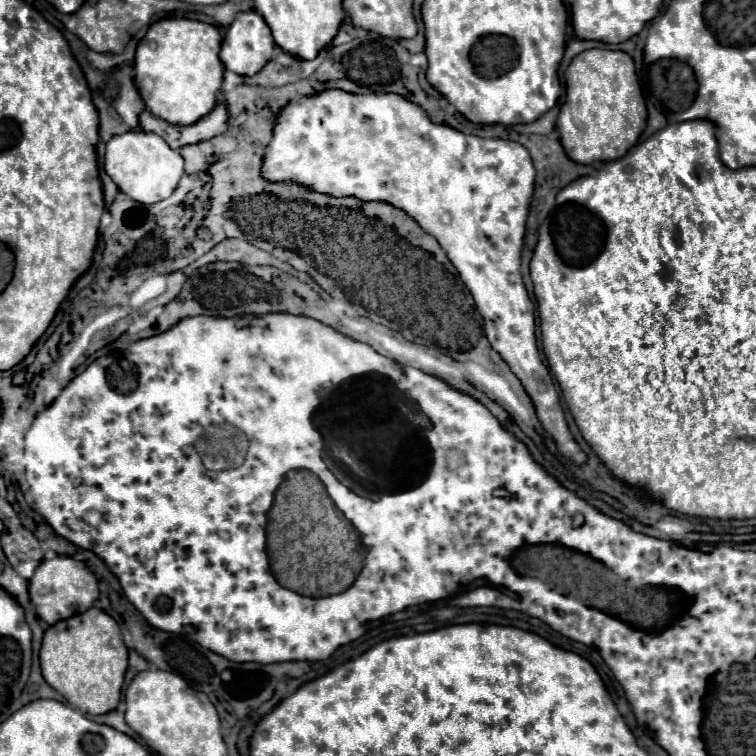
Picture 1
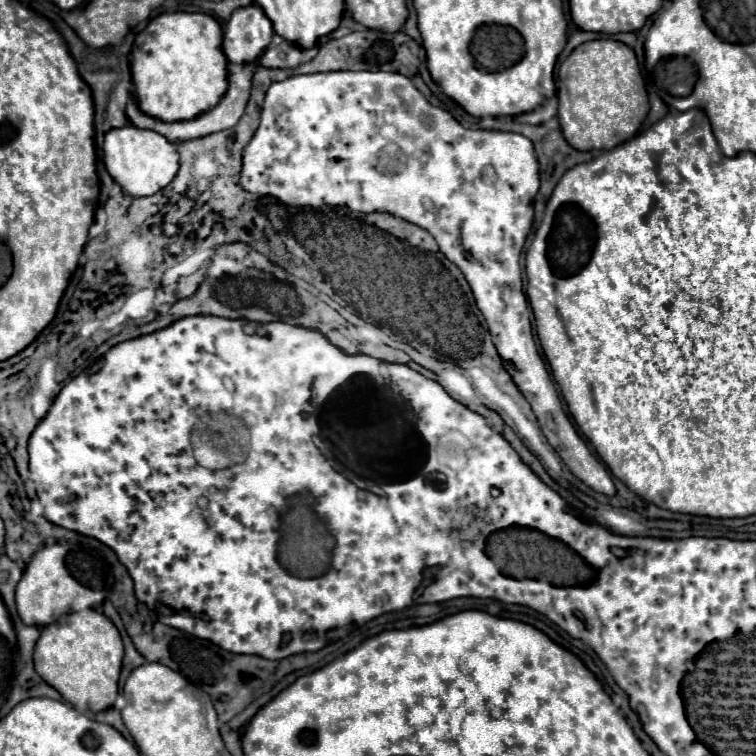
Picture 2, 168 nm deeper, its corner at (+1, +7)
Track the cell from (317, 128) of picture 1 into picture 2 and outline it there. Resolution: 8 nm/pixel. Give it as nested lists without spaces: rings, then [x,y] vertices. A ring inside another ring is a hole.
[[[331,71],[331,73],[311,73],[311,75],[297,75],[297,77],[289,77],[281,83],[273,83],[267,91],[263,109],[261,109],[261,123],[259,129],[255,131],[253,139],[249,141],[249,145],[243,149],[243,169],[241,169],[241,187],[255,193],[255,195],[271,195],[277,199],[277,203],[287,203],[291,207],[321,207],[321,205],[347,205],[349,209],[355,211],[387,211],[393,215],[399,215],[401,219],[407,219],[409,223],[415,223],[423,229],[427,229],[441,253],[453,261],[465,275],[479,311],[483,313],[489,333],[493,337],[493,343],[497,347],[497,353],[501,355],[503,361],[513,363],[517,371],[511,373],[513,381],[517,383],[519,391],[525,395],[525,399],[529,401],[533,413],[537,415],[537,421],[541,425],[543,435],[547,437],[549,445],[559,453],[559,457],[563,459],[563,463],[571,469],[571,473],[575,477],[579,477],[585,485],[589,485],[591,489],[605,493],[605,495],[615,495],[615,485],[611,481],[609,471],[605,469],[603,463],[599,463],[595,459],[595,455],[589,451],[589,447],[585,445],[585,441],[577,435],[575,427],[571,425],[571,421],[567,419],[561,399],[555,391],[555,385],[551,383],[551,377],[545,369],[545,363],[541,359],[541,355],[537,353],[535,347],[535,339],[531,333],[531,319],[529,319],[529,305],[527,305],[527,297],[523,289],[523,277],[521,277],[520,257],[523,243],[527,239],[527,233],[531,231],[531,223],[533,223],[533,197],[539,189],[539,165],[535,159],[535,151],[533,151],[533,143],[523,137],[519,133],[511,133],[511,131],[473,131],[473,129],[465,129],[463,125],[459,125],[451,113],[433,107],[411,83],[411,79],[399,75],[399,73],[385,73],[385,71]]]

